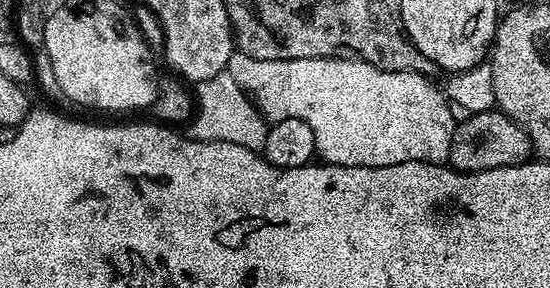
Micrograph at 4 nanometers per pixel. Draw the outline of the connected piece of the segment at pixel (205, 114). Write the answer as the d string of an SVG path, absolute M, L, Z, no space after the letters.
M225 72L195 87L194 117L188 128L187 137L193 142L225 142L260 152L267 143L269 123L246 91Z

